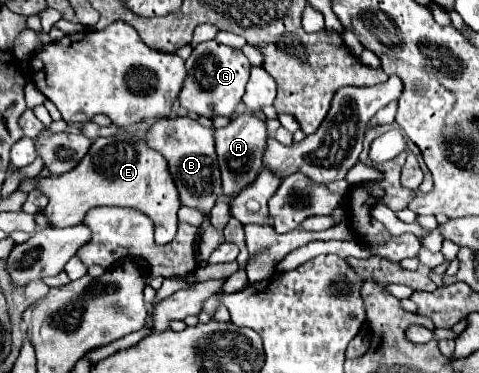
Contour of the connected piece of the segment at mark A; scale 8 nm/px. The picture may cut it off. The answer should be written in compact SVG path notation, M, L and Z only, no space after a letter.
M240 114L226 128L214 130L216 154L222 172L222 188L226 196L236 196L244 186L248 186L258 176L262 168L262 152L266 146L266 138L268 138L266 122L256 118L254 114Z

